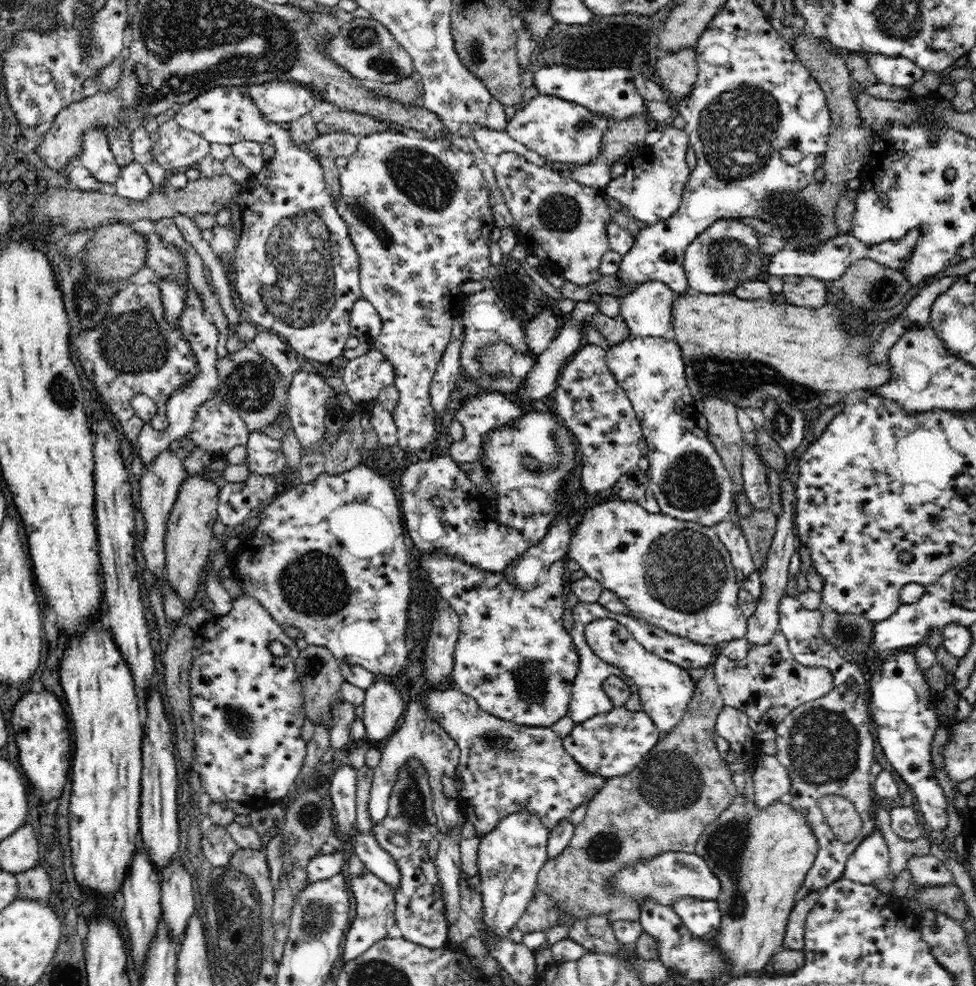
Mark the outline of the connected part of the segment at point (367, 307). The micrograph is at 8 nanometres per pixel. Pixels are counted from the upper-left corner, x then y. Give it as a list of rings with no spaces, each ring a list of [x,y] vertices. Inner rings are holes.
[[[360,298],[352,308],[350,316],[350,334],[360,339],[360,342],[369,342],[375,339],[381,331],[382,319],[374,306]]]

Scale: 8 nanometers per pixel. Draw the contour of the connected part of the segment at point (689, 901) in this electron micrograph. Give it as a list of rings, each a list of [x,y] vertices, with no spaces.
[[[684,896],[676,900],[672,907],[676,914],[682,917],[682,921],[691,933],[699,937],[706,937],[720,925],[720,909],[716,901],[698,900],[690,896]]]

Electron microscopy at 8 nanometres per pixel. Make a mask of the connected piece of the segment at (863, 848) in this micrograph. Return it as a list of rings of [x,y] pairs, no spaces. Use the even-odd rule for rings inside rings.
[[[874,827],[872,834],[869,834],[848,857],[842,877],[873,885],[888,876],[889,862],[887,838],[883,837],[878,827]]]

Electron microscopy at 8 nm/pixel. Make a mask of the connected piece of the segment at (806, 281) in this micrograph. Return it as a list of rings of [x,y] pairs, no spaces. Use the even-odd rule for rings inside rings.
[[[788,275],[781,277],[781,280],[783,294],[795,306],[815,310],[816,307],[824,307],[828,303],[827,289],[821,279],[813,276]]]

